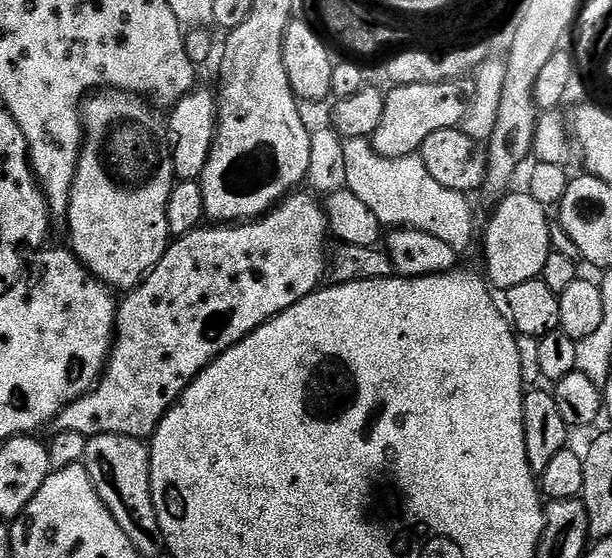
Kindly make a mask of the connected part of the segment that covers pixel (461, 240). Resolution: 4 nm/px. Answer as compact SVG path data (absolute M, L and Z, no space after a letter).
M345 139L344 157L346 167L346 188L366 204L379 222L386 228L402 229L404 227L416 228L418 231L429 232L432 236L439 237L459 254L464 254L471 246L474 238L474 214L467 200L469 198L463 191L444 188L437 183L424 167L421 157L410 155L408 157L390 158L382 157L374 150L369 139Z

